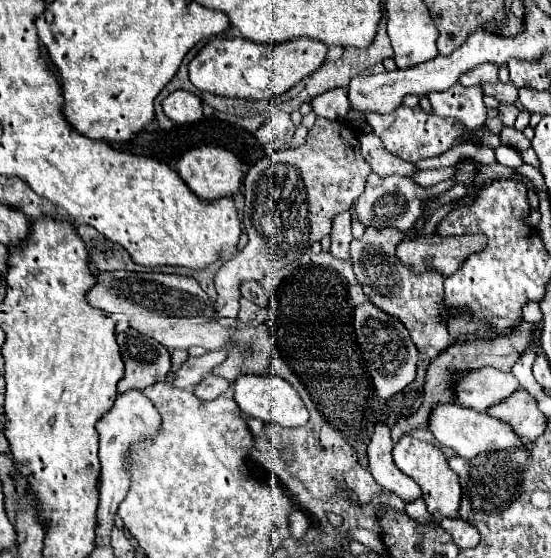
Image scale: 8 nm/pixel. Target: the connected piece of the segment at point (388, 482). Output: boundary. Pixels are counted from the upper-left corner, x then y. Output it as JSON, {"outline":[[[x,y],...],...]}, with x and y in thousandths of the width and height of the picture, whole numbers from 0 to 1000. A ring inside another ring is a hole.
{"outline":[[[682,758],[679,780],[672,790],[672,848],[701,880],[722,887],[733,901],[748,901],[766,891],[766,880],[740,851],[733,851],[715,833],[711,801],[715,801],[715,790],[708,783],[704,762]]]}

